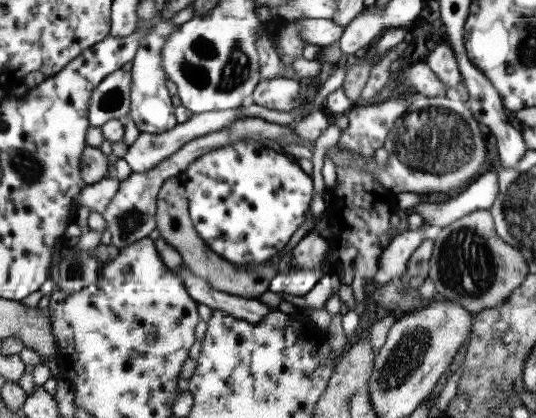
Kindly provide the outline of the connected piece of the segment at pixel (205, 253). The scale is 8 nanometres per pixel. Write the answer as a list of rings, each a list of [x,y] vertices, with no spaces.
[[[184,176],[172,177],[166,180],[160,189],[157,198],[158,212],[156,212],[157,230],[160,236],[181,252],[183,261],[189,270],[196,276],[205,278],[215,289],[242,295],[249,299],[258,299],[261,294],[270,290],[272,279],[278,274],[278,265],[274,262],[254,265],[251,282],[250,272],[243,266],[236,266],[236,274],[234,274],[234,263],[214,252],[214,249],[206,244],[190,218],[189,198],[184,181]]]

